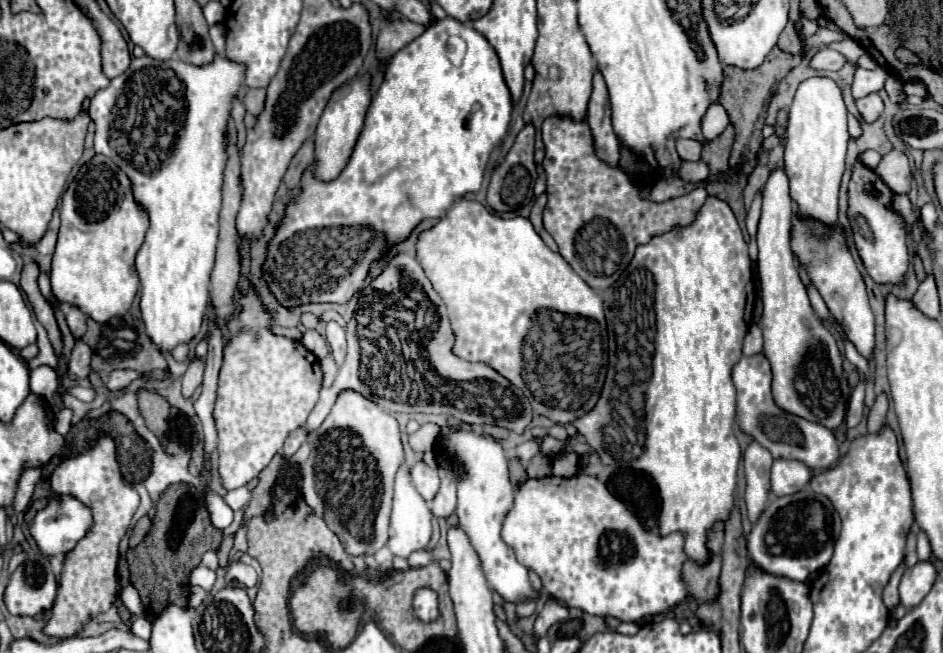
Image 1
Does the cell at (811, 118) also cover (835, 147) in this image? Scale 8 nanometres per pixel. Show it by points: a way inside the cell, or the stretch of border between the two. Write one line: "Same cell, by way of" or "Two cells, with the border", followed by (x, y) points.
Same cell, by way of (836, 146)

